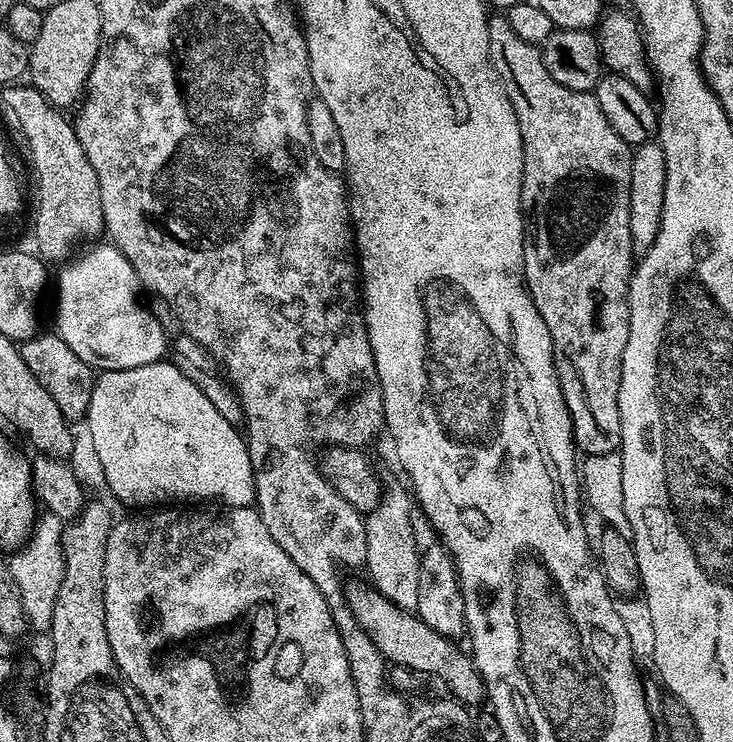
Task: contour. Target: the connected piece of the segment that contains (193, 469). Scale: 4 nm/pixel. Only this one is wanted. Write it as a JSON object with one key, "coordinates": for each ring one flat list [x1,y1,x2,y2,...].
{"coordinates":[[169,362,159,364,147,364,146,366,134,366,134,370,114,370,113,372,100,372,95,377,92,393,90,394,90,406,86,417,88,424,88,436,92,439,92,448,96,451,96,460,104,471,104,480,108,488,124,504,144,504,140,506,160,506,165,502,204,502,200,500,217,500,217,505,226,508,250,508,256,499,256,487,252,477,250,466,250,454,245,437,216,409,216,404,191,380,184,376,180,368,175,368]]}

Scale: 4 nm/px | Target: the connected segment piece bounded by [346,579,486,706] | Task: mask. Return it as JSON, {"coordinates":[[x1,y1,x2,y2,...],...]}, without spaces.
{"coordinates":[[356,580,353,584,351,581,347,585,346,607,352,611,352,617,359,622,362,630,370,634,374,646,384,655,389,665,408,668,413,674,425,672,428,676,437,676,452,691,449,693,465,706,473,706,472,704,485,699,484,679,476,669,471,655,465,649,463,652,459,643,430,630,430,626,426,626,426,622,422,622,419,616,406,614,405,609,390,602,390,598,382,595,371,583,361,580]]}

